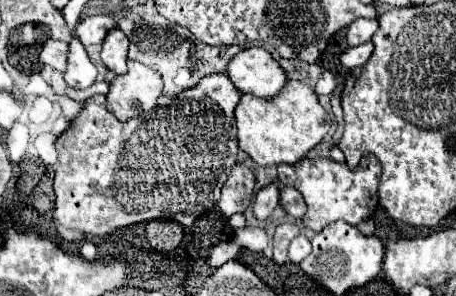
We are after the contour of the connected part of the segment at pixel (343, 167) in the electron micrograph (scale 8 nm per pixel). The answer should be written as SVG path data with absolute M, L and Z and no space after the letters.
M366 155L356 171L348 169L346 163L336 163L330 157L316 157L316 159L302 159L294 165L278 165L278 179L282 185L294 187L302 193L308 213L304 217L304 225L312 231L322 231L332 221L346 221L350 225L358 225L360 221L368 219L376 205L376 189L380 179L380 163L376 157Z

